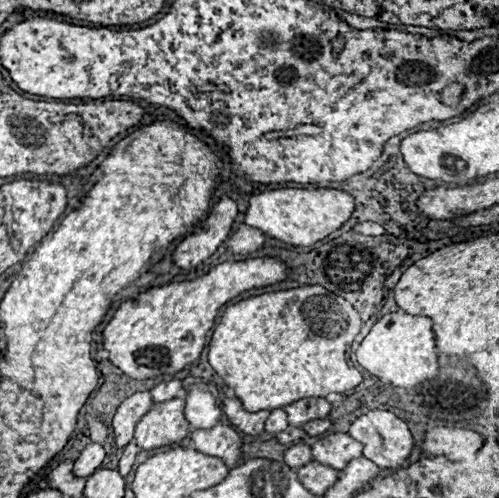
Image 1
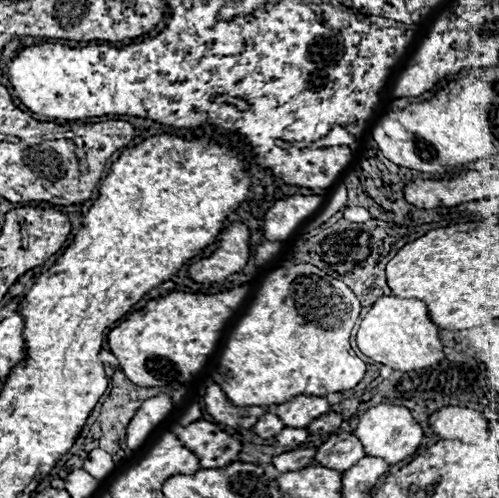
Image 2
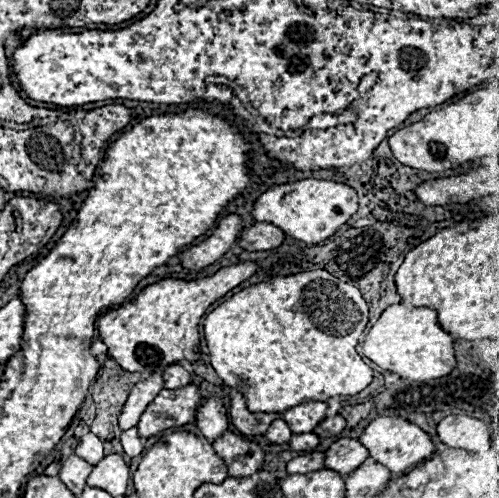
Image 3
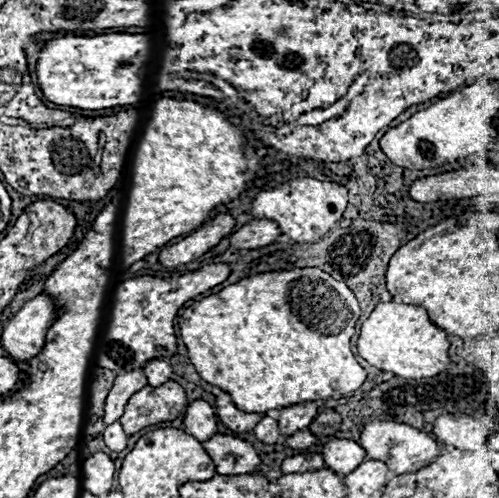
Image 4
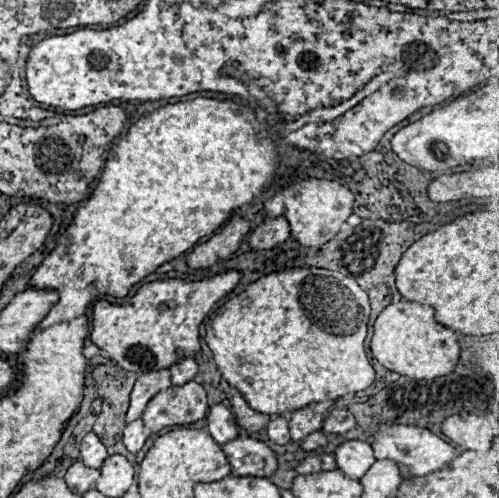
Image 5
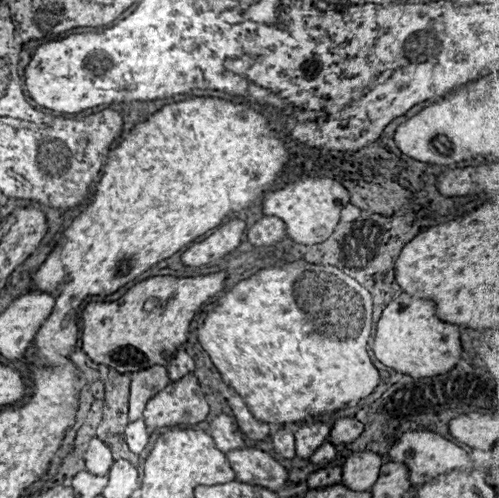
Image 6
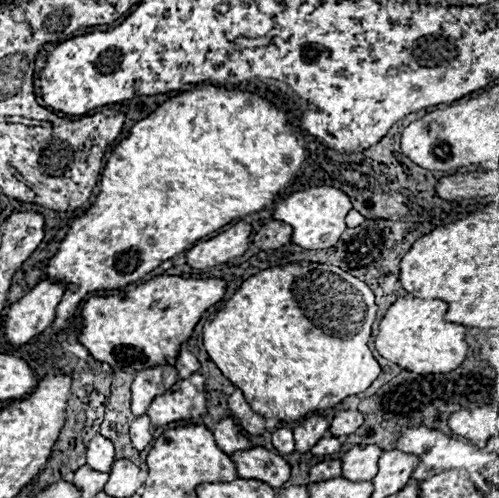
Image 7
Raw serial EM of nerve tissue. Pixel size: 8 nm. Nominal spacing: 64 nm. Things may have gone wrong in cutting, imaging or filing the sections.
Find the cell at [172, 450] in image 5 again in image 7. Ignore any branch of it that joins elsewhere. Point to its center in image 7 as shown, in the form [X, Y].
[186, 457]

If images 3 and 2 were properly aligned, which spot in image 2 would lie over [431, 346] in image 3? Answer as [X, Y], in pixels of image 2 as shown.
[422, 334]

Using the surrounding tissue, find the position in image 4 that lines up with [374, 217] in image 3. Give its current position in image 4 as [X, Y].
[365, 216]

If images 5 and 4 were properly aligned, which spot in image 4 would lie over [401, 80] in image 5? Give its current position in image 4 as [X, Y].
[390, 79]

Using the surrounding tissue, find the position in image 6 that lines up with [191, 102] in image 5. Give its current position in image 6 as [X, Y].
[188, 104]

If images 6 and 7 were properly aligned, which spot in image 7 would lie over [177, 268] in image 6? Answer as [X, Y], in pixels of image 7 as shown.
[181, 268]

